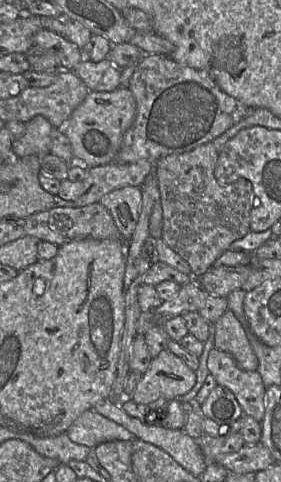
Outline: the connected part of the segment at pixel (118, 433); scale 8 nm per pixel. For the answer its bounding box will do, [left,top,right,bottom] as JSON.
[66,410,135,449]

